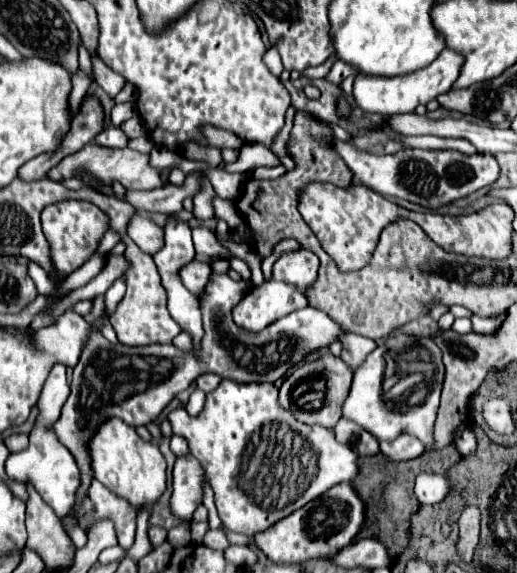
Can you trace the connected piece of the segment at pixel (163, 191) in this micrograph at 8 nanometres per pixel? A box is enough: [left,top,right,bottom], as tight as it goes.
[128,174,200,214]

